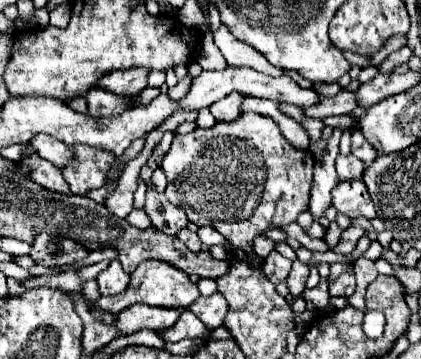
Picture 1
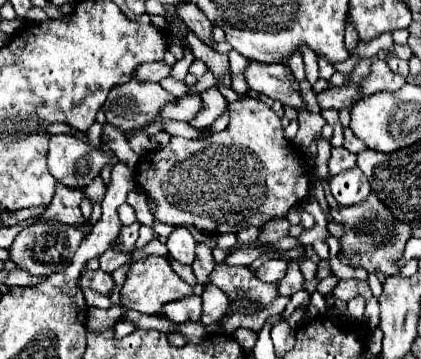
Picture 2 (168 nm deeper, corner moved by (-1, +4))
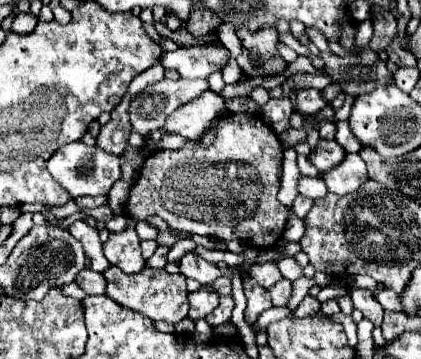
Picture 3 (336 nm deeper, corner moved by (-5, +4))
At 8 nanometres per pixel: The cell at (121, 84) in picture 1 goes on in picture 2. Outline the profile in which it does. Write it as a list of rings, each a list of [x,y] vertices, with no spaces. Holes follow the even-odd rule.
[[[158,60],[154,64],[144,64],[142,68],[138,68],[136,76],[138,80],[152,80],[152,82],[160,82],[162,78],[166,78],[172,72],[172,66],[168,66],[164,60]]]

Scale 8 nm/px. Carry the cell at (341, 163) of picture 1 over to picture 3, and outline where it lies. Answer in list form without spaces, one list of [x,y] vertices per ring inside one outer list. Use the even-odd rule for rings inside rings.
[[[320,140],[316,154],[310,154],[308,160],[320,170],[320,172],[328,172],[330,168],[338,166],[344,160],[346,152],[338,142],[330,142],[330,140]]]

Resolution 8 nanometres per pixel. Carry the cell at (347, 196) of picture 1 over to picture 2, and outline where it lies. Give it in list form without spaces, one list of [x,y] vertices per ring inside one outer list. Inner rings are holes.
[[[354,166],[338,176],[330,176],[328,184],[330,184],[332,196],[336,198],[336,202],[340,206],[360,204],[370,194],[370,184],[358,166]]]

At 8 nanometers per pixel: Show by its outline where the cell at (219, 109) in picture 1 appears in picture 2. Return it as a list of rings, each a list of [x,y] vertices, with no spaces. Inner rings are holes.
[[[216,86],[210,88],[210,90],[206,90],[206,92],[202,92],[200,98],[202,98],[202,108],[200,108],[200,112],[198,112],[188,124],[190,124],[192,128],[204,130],[204,128],[208,128],[208,126],[228,108],[228,102],[226,102],[226,98],[218,92]]]

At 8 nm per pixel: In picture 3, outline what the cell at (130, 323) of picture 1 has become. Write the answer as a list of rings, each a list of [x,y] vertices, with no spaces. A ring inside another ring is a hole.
[[[204,286],[196,292],[190,292],[188,302],[190,302],[188,318],[198,320],[198,318],[204,318],[206,314],[210,314],[218,306],[218,294],[210,286]]]

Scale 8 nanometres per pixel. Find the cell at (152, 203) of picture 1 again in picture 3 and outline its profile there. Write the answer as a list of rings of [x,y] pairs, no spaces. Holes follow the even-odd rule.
[[[186,252],[182,258],[180,258],[180,272],[188,278],[194,278],[198,280],[200,284],[212,284],[218,276],[222,276],[220,268],[216,264],[210,264],[208,260],[204,260],[202,256],[198,256],[196,252]]]

